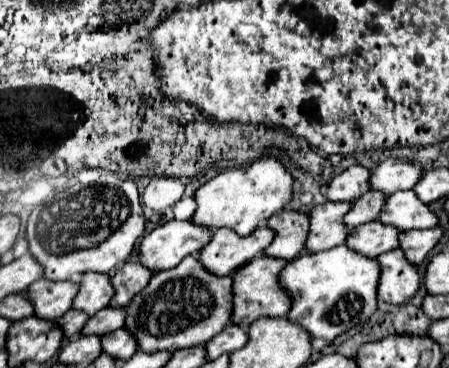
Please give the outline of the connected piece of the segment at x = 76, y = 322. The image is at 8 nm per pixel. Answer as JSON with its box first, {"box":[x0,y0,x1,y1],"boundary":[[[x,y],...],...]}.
{"box":[56,309,88,337],"boundary":[[[70,309],[68,313],[64,313],[64,317],[56,319],[56,325],[62,329],[62,333],[66,337],[72,337],[76,333],[80,333],[80,329],[84,327],[84,321],[88,321],[86,313],[80,313],[76,309]]]}

